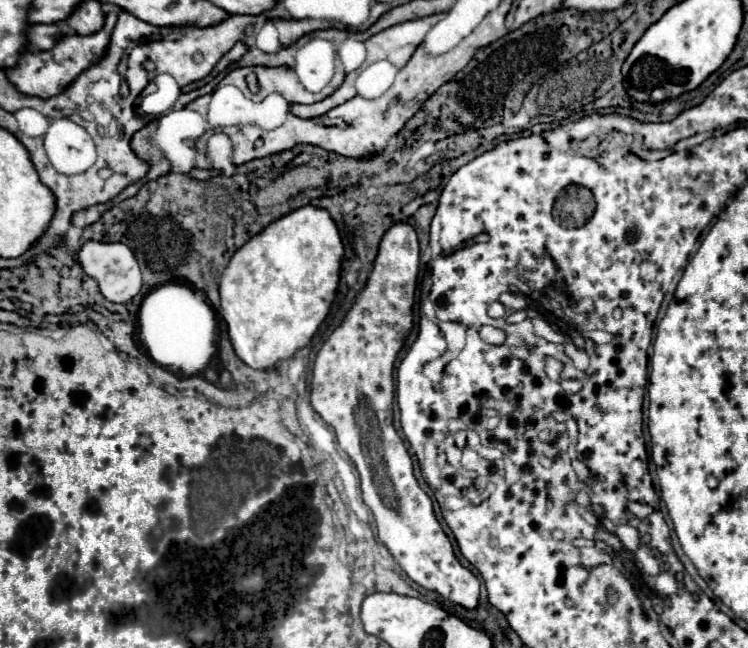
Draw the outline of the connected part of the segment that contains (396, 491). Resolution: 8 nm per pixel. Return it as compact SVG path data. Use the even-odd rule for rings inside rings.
M398 223L392 225L382 243L380 253L374 261L374 269L368 277L368 285L358 295L354 307L348 311L344 323L326 339L324 347L318 351L312 371L312 407L314 411L336 431L340 447L350 455L354 461L360 479L362 479L362 497L368 507L369 522L377 527L377 544L380 550L388 550L396 562L396 567L406 573L413 588L415 583L424 589L438 591L442 597L446 597L452 603L458 603L466 609L474 609L478 605L478 593L480 583L472 575L470 569L462 567L460 561L454 555L452 543L448 535L444 533L442 525L434 517L432 501L422 491L414 477L414 465L412 457L404 447L404 441L394 429L392 423L392 401L394 401L394 363L398 353L404 347L406 337L410 335L414 327L414 291L416 291L416 279L418 279L418 237L416 231L410 225Z

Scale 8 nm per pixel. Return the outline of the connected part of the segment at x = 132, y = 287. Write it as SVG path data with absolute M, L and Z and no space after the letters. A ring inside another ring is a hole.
M88 241L78 251L78 261L82 263L82 269L98 281L102 295L112 303L128 303L132 297L140 293L142 287L142 273L140 265L132 253L132 249L124 243L98 243Z

